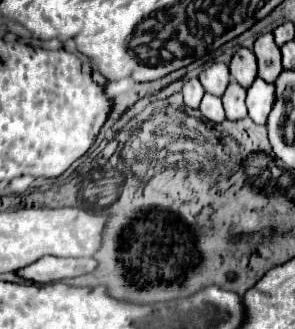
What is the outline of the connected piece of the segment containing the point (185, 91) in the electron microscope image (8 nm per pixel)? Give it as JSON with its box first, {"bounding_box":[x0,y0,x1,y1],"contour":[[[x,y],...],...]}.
{"bounding_box":[182,78,204,108],"contour":[[[188,78],[184,88],[182,88],[182,96],[184,96],[184,104],[188,108],[198,108],[200,98],[204,96],[204,88],[200,86],[200,80],[198,78]]]}

